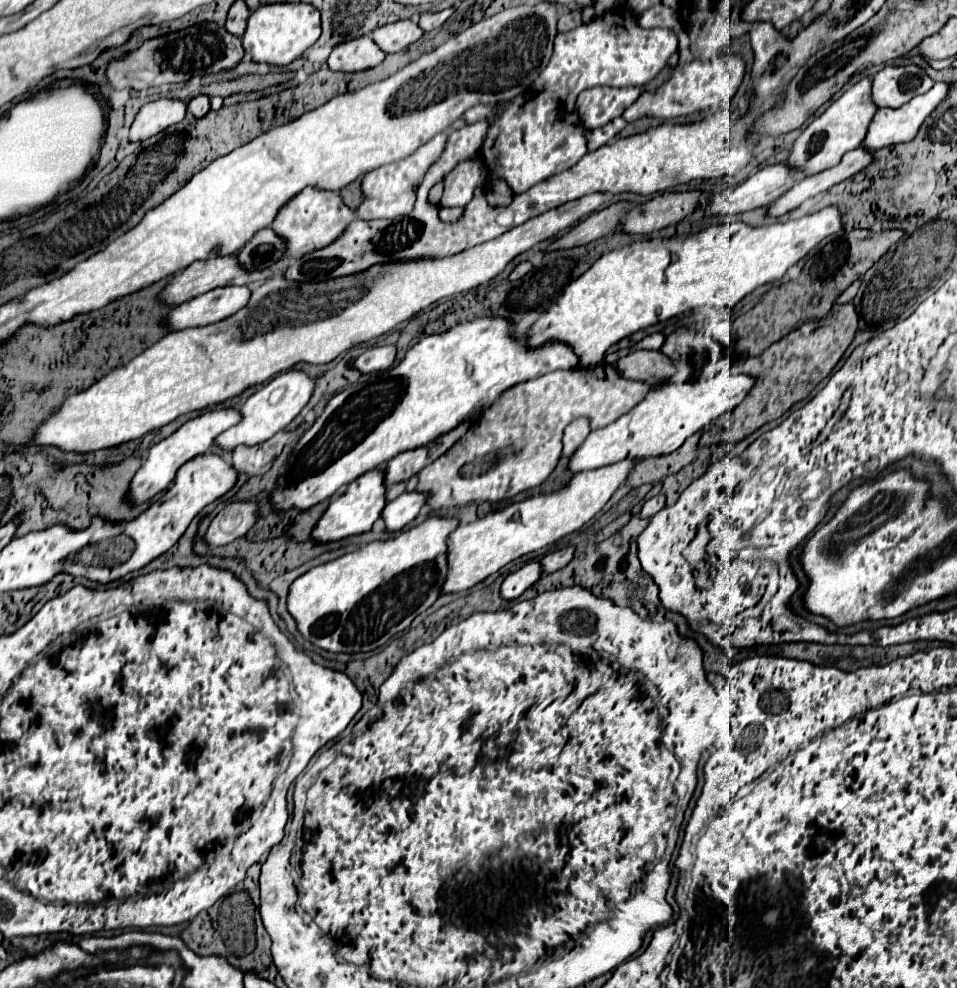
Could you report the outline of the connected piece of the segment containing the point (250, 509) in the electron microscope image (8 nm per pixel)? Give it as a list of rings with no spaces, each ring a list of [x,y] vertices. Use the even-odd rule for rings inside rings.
[[[235,501],[229,503],[219,515],[211,521],[205,543],[207,545],[227,545],[239,537],[243,537],[257,521],[257,505]]]

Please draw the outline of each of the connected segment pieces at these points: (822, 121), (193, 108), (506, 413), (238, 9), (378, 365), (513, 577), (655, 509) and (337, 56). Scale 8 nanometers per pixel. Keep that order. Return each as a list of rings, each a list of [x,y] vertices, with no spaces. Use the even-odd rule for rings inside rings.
[[[865,77],[853,87],[849,87],[837,101],[833,101],[827,107],[823,115],[815,117],[815,121],[807,125],[807,129],[791,145],[787,165],[803,171],[805,177],[835,167],[835,163],[839,163],[839,159],[847,151],[857,149],[863,143],[863,135],[867,133],[867,123],[871,123],[871,115],[875,115],[875,111],[877,107],[871,103],[871,79]]]
[[[199,95],[199,97],[193,97],[189,103],[187,103],[187,113],[193,115],[195,119],[203,119],[209,111],[209,97],[205,95]]]
[[[611,365],[593,369],[551,371],[543,377],[511,387],[497,399],[479,421],[431,467],[417,475],[415,491],[427,495],[431,511],[463,507],[469,503],[499,503],[521,491],[541,485],[555,469],[563,443],[563,429],[577,417],[587,417],[591,429],[605,427],[631,411],[647,393],[649,385],[623,379]]]
[[[235,1],[235,5],[229,9],[229,17],[227,17],[225,29],[231,35],[241,37],[245,33],[245,27],[247,27],[247,17],[249,17],[249,11],[247,11],[245,1]]]
[[[383,345],[383,347],[373,347],[373,349],[367,349],[365,353],[361,353],[357,359],[355,359],[355,367],[361,371],[361,373],[373,373],[373,371],[385,371],[393,365],[395,361],[395,345]]]
[[[533,561],[533,563],[527,563],[525,567],[521,567],[519,571],[511,573],[505,577],[503,585],[501,585],[501,597],[511,601],[511,599],[517,599],[525,589],[529,589],[539,577],[543,575],[543,567],[541,563]]]
[[[659,493],[659,495],[655,495],[655,497],[651,497],[649,501],[645,501],[645,505],[643,505],[643,509],[641,509],[641,517],[643,519],[651,519],[655,513],[659,513],[661,509],[665,507],[665,495],[663,493]]]
[[[371,37],[353,39],[349,43],[341,43],[333,49],[333,53],[327,59],[327,65],[331,71],[343,71],[343,73],[359,73],[365,69],[371,69],[379,65],[385,59],[385,53],[375,47]]]

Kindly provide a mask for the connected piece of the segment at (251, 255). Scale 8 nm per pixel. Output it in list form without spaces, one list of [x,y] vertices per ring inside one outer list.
[[[265,227],[253,235],[251,241],[243,245],[237,253],[237,261],[247,271],[263,271],[269,269],[273,263],[283,259],[287,253],[285,239],[279,237],[273,229]]]

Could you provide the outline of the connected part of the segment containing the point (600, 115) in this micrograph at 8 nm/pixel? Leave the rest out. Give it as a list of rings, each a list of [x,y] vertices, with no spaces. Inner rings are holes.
[[[625,87],[625,89],[587,89],[581,92],[576,101],[581,125],[587,129],[603,127],[605,123],[621,117],[623,111],[639,99],[639,87]]]

